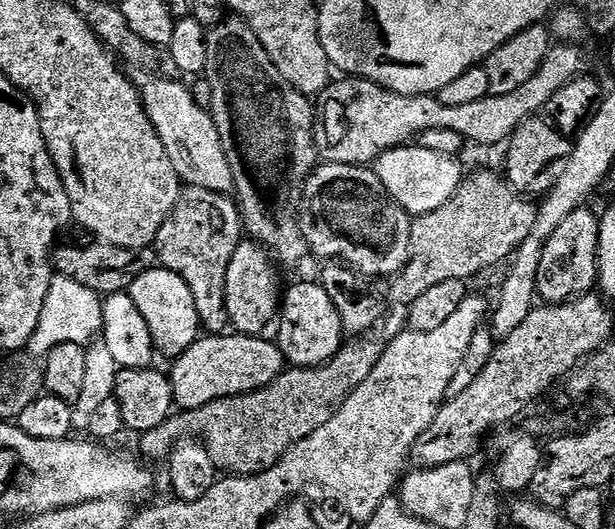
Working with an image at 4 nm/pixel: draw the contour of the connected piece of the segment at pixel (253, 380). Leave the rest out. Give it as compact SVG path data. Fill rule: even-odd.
M203 334L189 346L180 356L174 357L172 368L169 368L175 408L184 412L192 412L209 402L217 402L217 398L229 398L246 392L256 392L268 388L282 372L285 361L278 343L274 339L265 340L262 335L245 336L238 334Z

